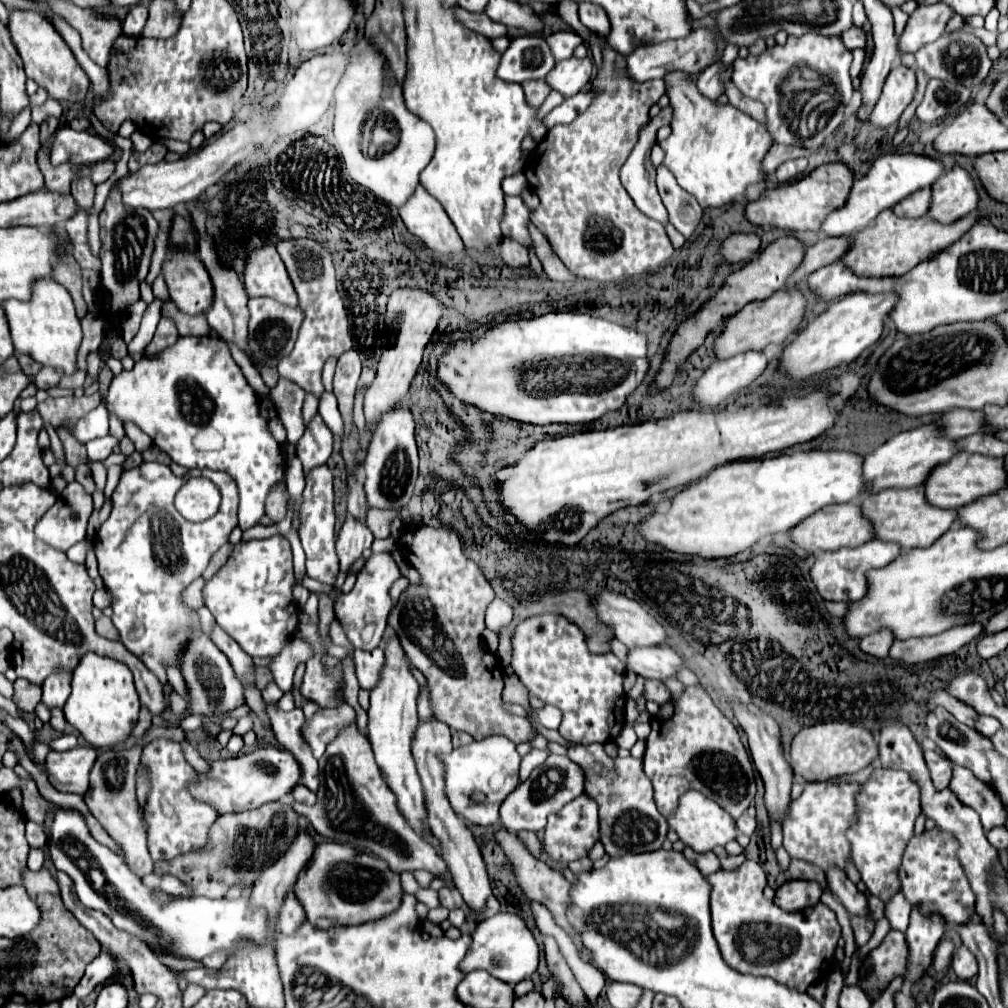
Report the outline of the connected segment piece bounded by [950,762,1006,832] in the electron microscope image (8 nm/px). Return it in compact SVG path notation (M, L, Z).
M952 762L952 780L950 790L958 796L958 800L972 810L978 812L984 830L992 830L994 826L1004 826L1006 810L1002 810L1002 802L998 802L998 794L990 790L990 786L982 786L970 770Z

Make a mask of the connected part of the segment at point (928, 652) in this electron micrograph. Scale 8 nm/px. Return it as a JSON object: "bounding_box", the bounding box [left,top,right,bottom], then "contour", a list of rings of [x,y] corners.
{"bounding_box":[890,622,984,662],"contour":[[[968,622],[960,626],[952,626],[950,630],[938,636],[922,636],[922,638],[908,638],[896,640],[890,648],[892,658],[902,658],[906,662],[928,662],[938,656],[954,654],[958,648],[968,644],[970,640],[984,634],[984,622]]]}

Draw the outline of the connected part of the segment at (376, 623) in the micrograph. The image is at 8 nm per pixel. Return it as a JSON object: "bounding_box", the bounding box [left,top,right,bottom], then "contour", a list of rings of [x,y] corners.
{"bounding_box":[304,554,400,650],"contour":[[[372,554],[368,560],[366,560],[366,566],[358,572],[358,578],[356,578],[356,584],[354,588],[344,594],[336,594],[332,586],[328,584],[320,584],[318,580],[312,580],[312,578],[306,578],[304,584],[308,590],[314,590],[314,592],[320,592],[320,594],[328,594],[334,598],[334,614],[336,614],[336,620],[340,622],[348,642],[356,648],[356,650],[374,650],[380,640],[382,640],[382,634],[388,626],[388,614],[392,610],[392,600],[388,596],[388,588],[392,586],[392,582],[400,578],[400,570],[396,566],[396,562],[392,560],[390,554]]]}

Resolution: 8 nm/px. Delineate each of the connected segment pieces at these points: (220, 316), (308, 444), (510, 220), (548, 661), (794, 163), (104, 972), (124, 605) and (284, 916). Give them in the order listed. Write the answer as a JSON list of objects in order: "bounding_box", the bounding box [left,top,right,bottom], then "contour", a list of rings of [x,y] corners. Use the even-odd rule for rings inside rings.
[{"bounding_box":[198,234,250,354],"contour":[[[202,234],[202,242],[198,244],[198,254],[200,254],[202,262],[206,264],[210,276],[212,276],[214,294],[216,294],[214,306],[206,312],[208,324],[220,334],[220,338],[238,344],[246,354],[250,354],[250,350],[246,350],[246,336],[248,336],[248,308],[246,308],[246,302],[248,302],[248,294],[246,294],[242,282],[238,280],[238,276],[234,274],[234,270],[222,270],[222,266],[218,266],[214,244],[212,244],[210,236]]]},{"bounding_box":[296,416,332,474],"contour":[[[314,416],[314,420],[308,424],[304,436],[300,438],[296,446],[296,454],[300,456],[304,464],[304,472],[308,474],[312,468],[324,466],[332,454],[332,432],[326,428],[320,416]]]},{"bounding_box":[502,196,534,250],"contour":[[[506,196],[506,214],[504,214],[504,222],[502,222],[502,234],[506,234],[506,238],[512,238],[514,242],[522,244],[528,250],[534,250],[534,240],[528,232],[530,226],[530,214],[532,210],[524,204],[524,200],[520,196],[516,196],[512,200],[512,196]]]},{"bounding_box":[512,614,626,744],"contour":[[[560,614],[530,616],[516,626],[512,636],[512,670],[532,696],[562,710],[560,734],[566,740],[576,744],[592,744],[592,742],[604,744],[608,740],[614,740],[624,728],[624,706],[626,706],[626,694],[622,686],[626,678],[624,664],[612,652],[606,654],[590,652],[586,646],[584,632],[572,622],[568,622],[564,616]]]},{"bounding_box":[776,158,808,184],"contour":[[[806,158],[788,160],[788,162],[784,162],[782,166],[778,166],[778,170],[776,170],[776,178],[778,178],[780,184],[784,184],[784,182],[794,180],[794,178],[798,178],[800,174],[804,174],[806,166],[808,166],[808,160],[806,160]]]},{"bounding_box":[74,952,118,1000],"contour":[[[102,952],[98,958],[94,958],[94,962],[90,962],[90,966],[86,968],[86,974],[74,988],[74,994],[80,1000],[84,1000],[90,994],[90,990],[94,990],[98,984],[114,978],[116,970],[118,970],[118,960],[108,952]]]},{"bounding_box":[96,462,238,686],"contour":[[[142,462],[136,468],[130,468],[122,474],[114,494],[112,494],[112,512],[108,520],[100,526],[96,536],[96,556],[100,566],[100,576],[104,580],[106,590],[112,594],[112,622],[120,634],[120,642],[134,654],[146,662],[146,668],[162,682],[162,686],[168,684],[166,668],[180,664],[180,654],[190,644],[192,630],[200,624],[198,612],[194,608],[188,608],[182,600],[182,592],[186,586],[190,586],[196,578],[200,578],[210,562],[210,558],[218,552],[222,544],[228,542],[230,532],[238,526],[236,518],[238,510],[238,488],[230,474],[226,472],[214,472],[214,470],[190,470],[186,476],[174,476],[172,470],[166,464],[158,462]],[[192,476],[206,476],[212,480],[222,494],[220,510],[214,518],[208,518],[206,522],[188,522],[180,512],[174,508],[174,494],[180,490],[182,484],[186,484]]]},{"bounding_box":[278,890,304,934],"contour":[[[288,890],[288,894],[284,896],[282,904],[280,904],[280,914],[278,914],[278,928],[284,932],[284,934],[290,934],[294,932],[296,926],[300,926],[300,922],[304,920],[304,908],[302,904],[298,902],[294,890]]]}]

